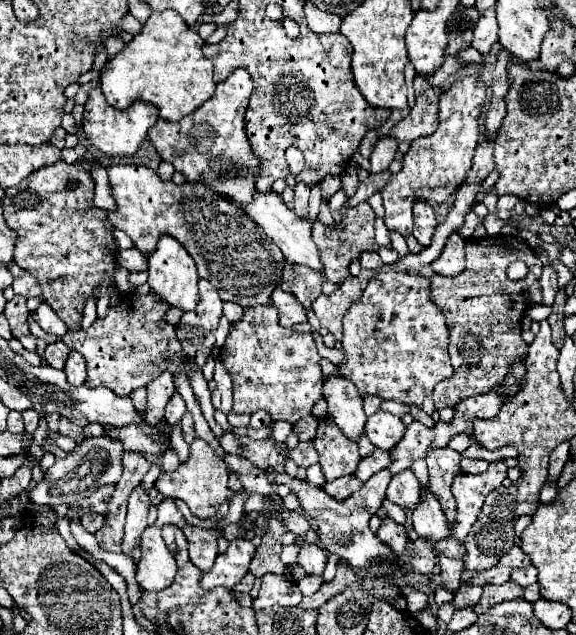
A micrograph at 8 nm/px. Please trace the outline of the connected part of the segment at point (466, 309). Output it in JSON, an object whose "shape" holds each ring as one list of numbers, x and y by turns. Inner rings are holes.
{"shape":[[517,236,481,238,481,256,477,250,475,268,467,268,457,276,431,278,431,300,447,318,449,328,449,356,455,368,453,376,439,382,433,390,435,408,455,406,461,400,485,394,505,380,517,360,527,356,527,344,521,338,521,320,527,312,527,286,539,280,543,264,533,248],[513,260,529,260,529,274,523,280,509,280,507,268]]}

